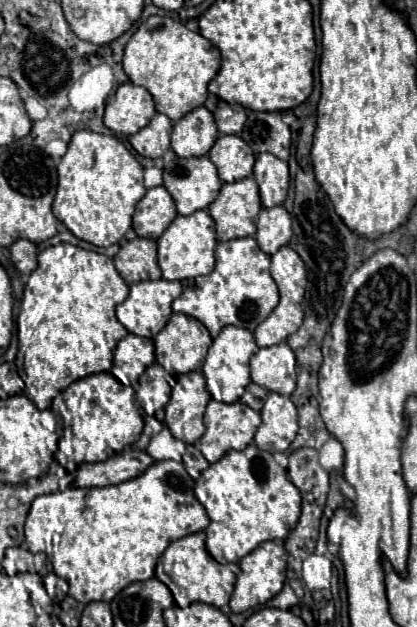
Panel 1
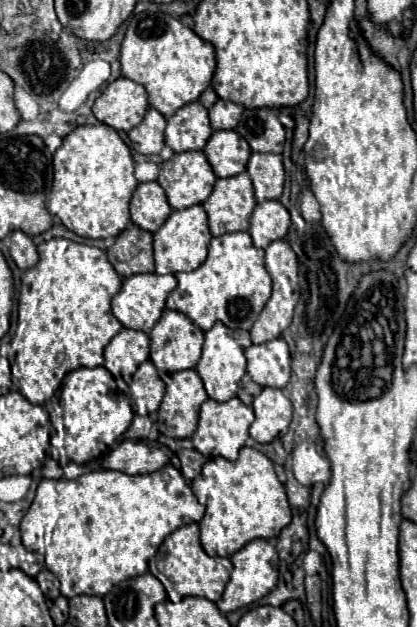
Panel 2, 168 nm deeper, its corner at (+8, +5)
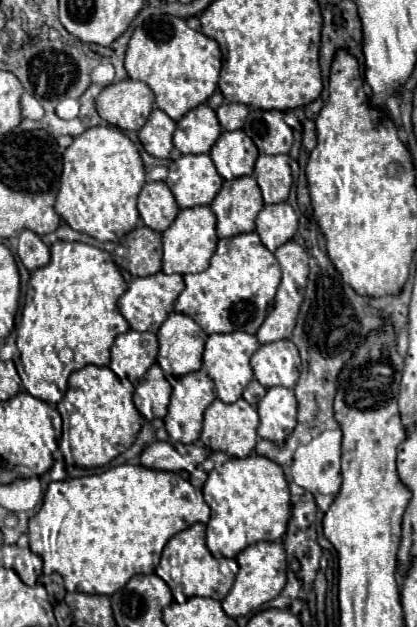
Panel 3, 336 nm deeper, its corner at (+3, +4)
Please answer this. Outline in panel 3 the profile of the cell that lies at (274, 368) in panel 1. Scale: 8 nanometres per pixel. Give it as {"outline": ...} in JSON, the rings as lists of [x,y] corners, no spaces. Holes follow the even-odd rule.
{"outline":[[[283,339],[275,343],[261,345],[261,349],[251,357],[251,367],[255,379],[263,387],[293,387],[301,373],[299,351],[293,341]]]}

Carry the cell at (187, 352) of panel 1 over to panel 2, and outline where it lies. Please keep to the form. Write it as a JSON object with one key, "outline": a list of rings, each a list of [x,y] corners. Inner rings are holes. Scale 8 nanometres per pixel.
{"outline":[[[164,310],[160,320],[149,333],[150,354],[149,358],[158,371],[167,373],[180,372],[188,368],[196,368],[204,344],[204,332],[182,312],[176,310]]]}

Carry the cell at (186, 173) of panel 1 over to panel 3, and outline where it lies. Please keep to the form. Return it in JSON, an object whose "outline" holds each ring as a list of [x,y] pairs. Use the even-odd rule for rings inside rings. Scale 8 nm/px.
{"outline":[[[181,155],[169,165],[167,187],[175,195],[175,201],[181,209],[195,205],[211,205],[215,195],[223,185],[211,157],[201,155]]]}

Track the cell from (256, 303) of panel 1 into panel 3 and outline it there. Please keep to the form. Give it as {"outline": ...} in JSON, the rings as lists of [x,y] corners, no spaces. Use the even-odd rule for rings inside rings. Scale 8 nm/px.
{"outline":[[[253,231],[219,239],[209,267],[195,275],[183,275],[183,279],[185,289],[175,303],[175,311],[191,317],[207,335],[231,331],[257,333],[279,287],[281,271],[275,255],[263,247]]]}

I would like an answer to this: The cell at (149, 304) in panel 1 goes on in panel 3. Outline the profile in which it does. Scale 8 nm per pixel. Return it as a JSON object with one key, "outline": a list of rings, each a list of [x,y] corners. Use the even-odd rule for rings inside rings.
{"outline":[[[155,273],[149,277],[137,277],[131,281],[127,291],[119,299],[119,311],[135,331],[149,331],[157,333],[161,323],[167,319],[167,315],[173,311],[173,303],[183,291],[183,277],[181,275],[167,275],[167,273]]]}

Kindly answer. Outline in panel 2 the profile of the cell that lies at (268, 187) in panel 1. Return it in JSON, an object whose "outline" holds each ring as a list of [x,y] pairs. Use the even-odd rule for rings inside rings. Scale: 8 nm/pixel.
{"outline":[[[254,152],[248,160],[248,174],[258,202],[280,198],[284,186],[284,166],[280,154]]]}

